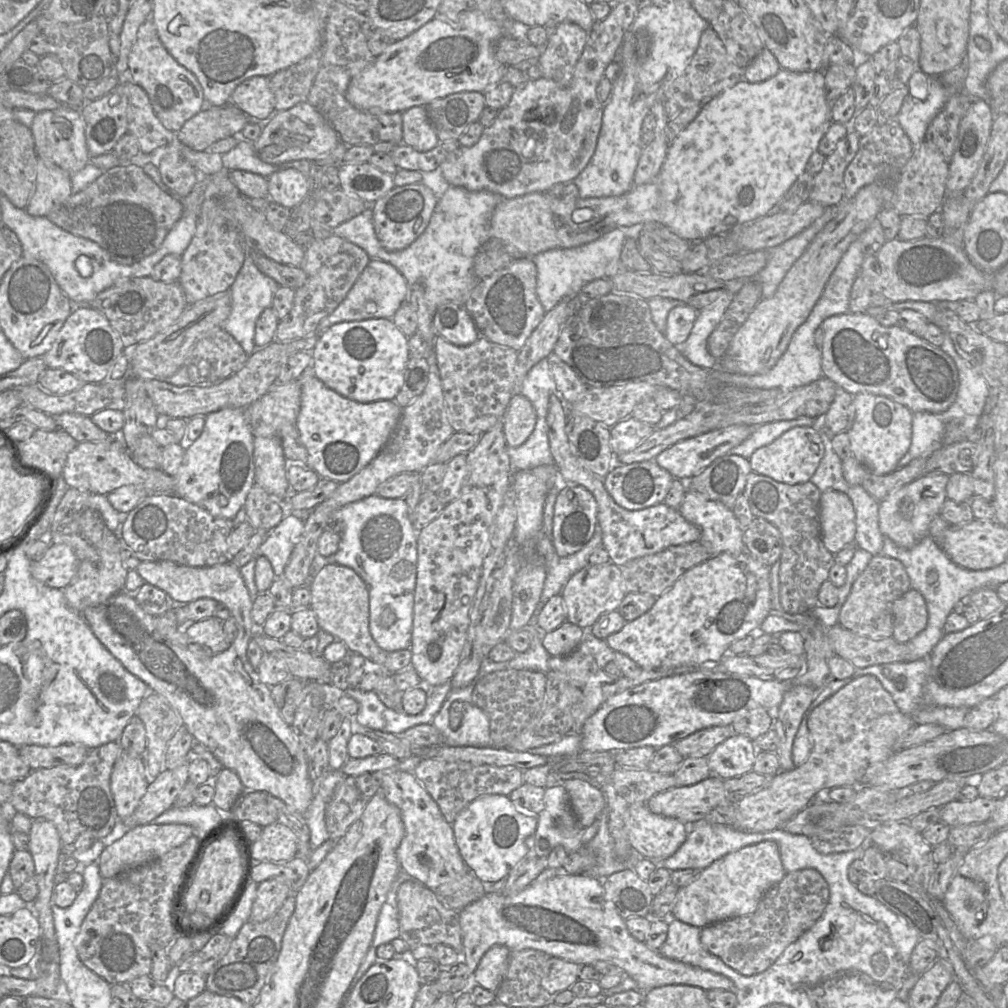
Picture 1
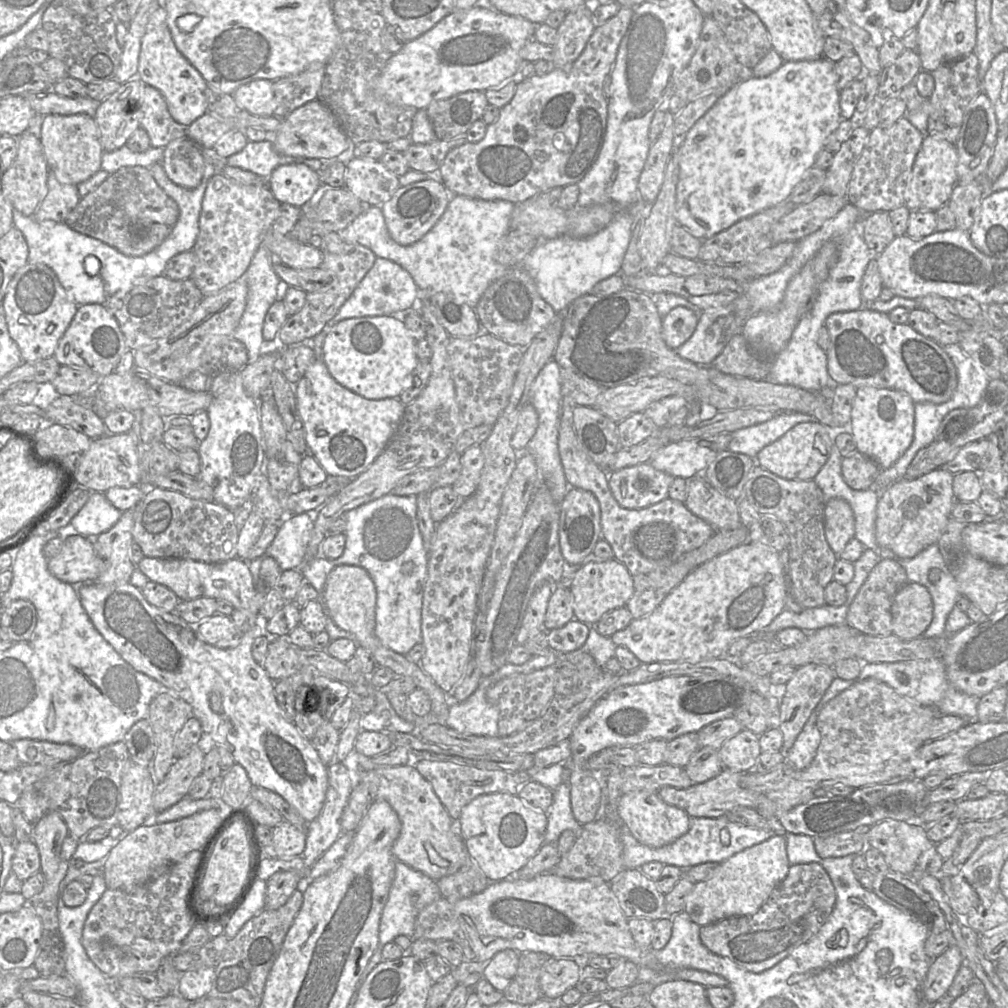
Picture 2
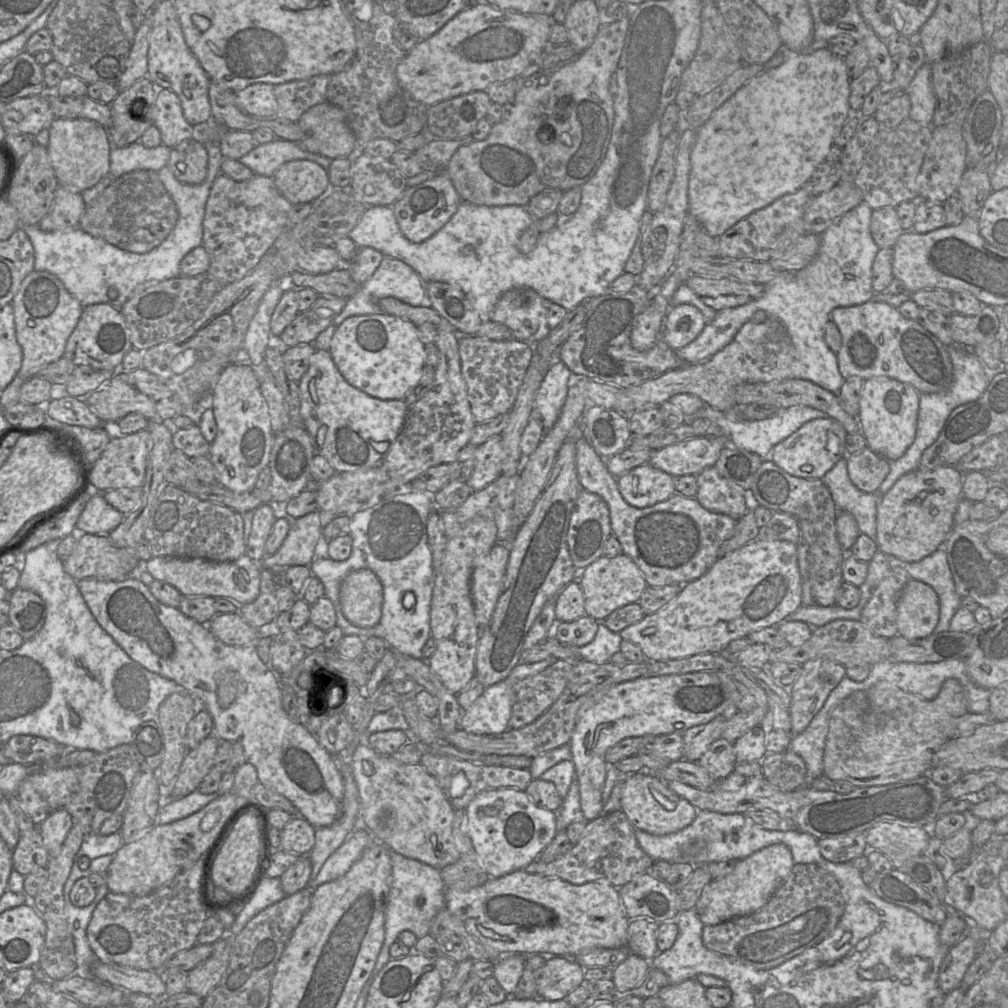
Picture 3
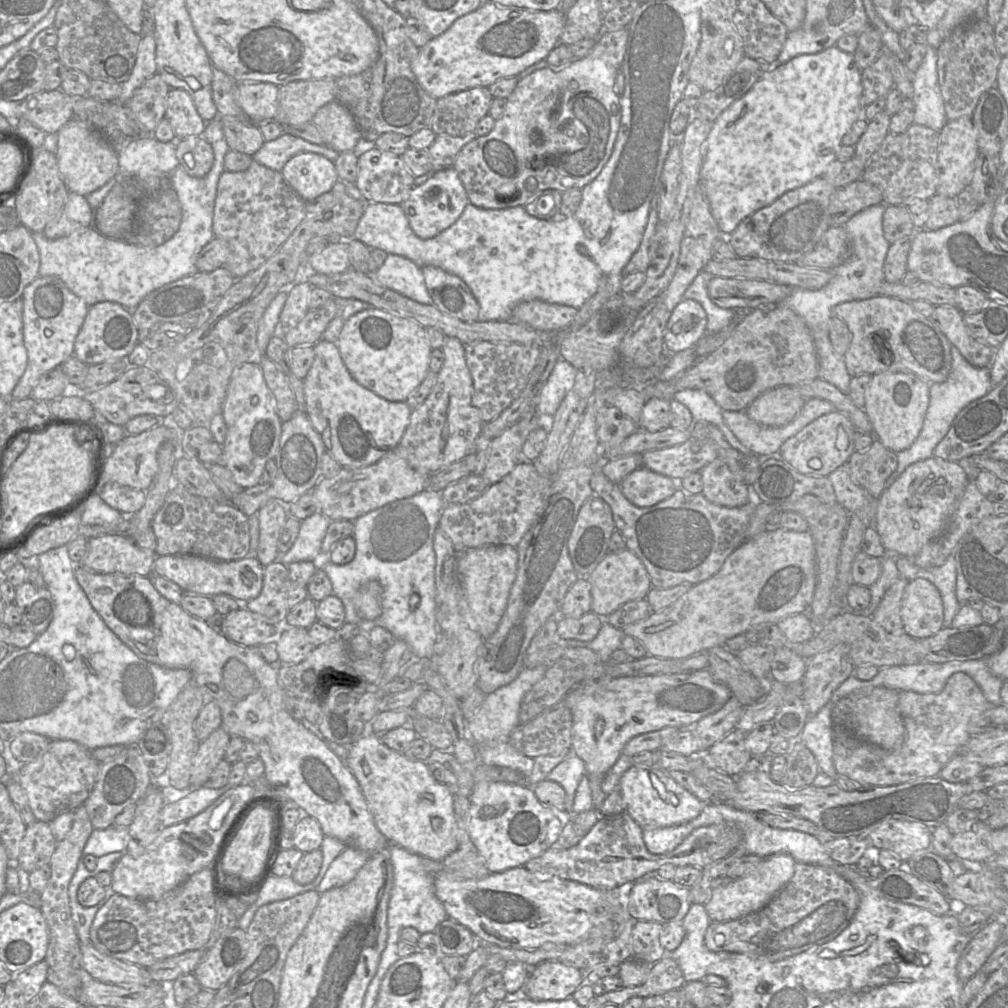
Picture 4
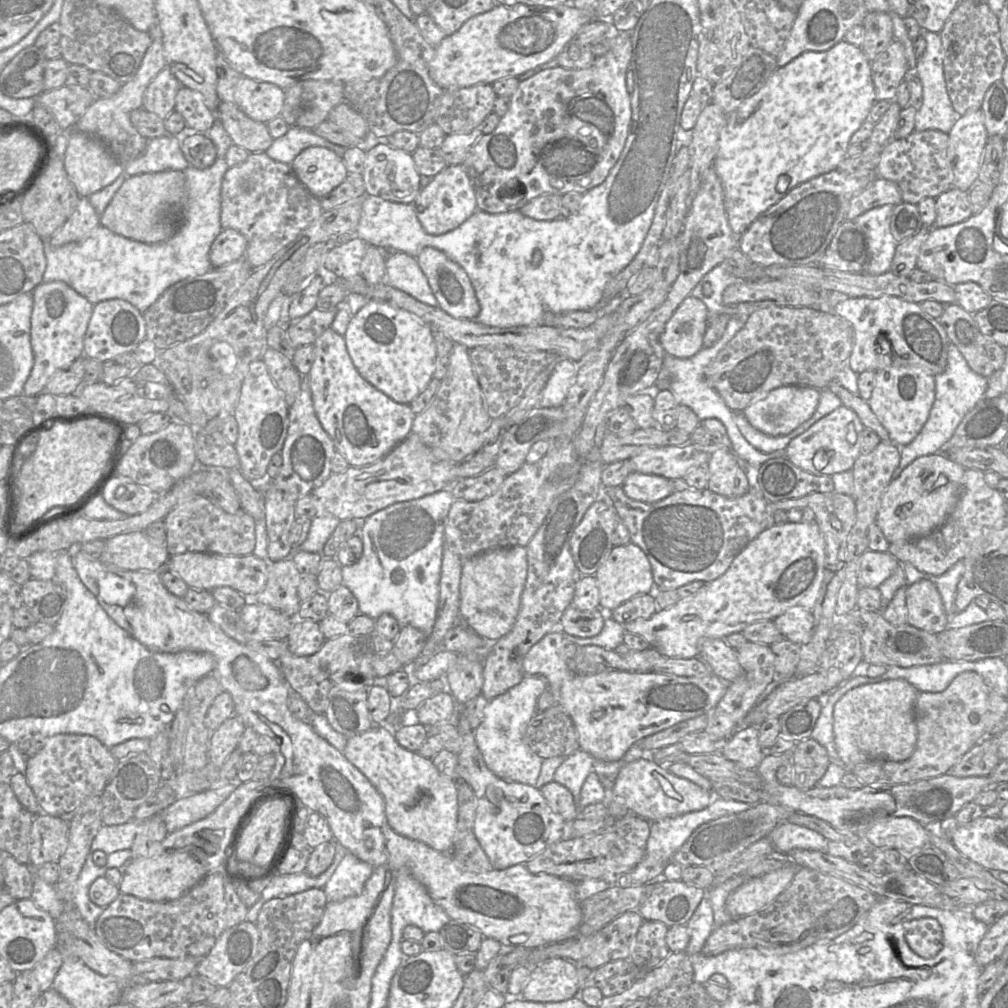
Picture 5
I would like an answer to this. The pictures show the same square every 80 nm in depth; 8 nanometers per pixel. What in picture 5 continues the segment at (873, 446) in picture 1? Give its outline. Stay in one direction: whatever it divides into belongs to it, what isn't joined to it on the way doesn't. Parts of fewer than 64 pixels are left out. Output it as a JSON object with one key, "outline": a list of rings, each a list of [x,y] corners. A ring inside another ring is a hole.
{"outline":[[[889,366],[876,371],[875,386],[867,401],[880,423],[888,431],[890,440],[903,447],[914,440],[926,423],[935,400],[935,375],[916,366]]]}

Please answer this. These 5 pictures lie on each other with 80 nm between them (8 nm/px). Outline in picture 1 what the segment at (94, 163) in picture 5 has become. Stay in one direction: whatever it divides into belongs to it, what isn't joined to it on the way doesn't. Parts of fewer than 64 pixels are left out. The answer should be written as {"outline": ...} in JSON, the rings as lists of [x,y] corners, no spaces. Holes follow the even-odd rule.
{"outline":[[[63,106],[55,110],[38,112],[30,130],[38,157],[54,163],[68,174],[78,172],[90,162],[91,157],[85,137],[85,121],[80,109]]]}

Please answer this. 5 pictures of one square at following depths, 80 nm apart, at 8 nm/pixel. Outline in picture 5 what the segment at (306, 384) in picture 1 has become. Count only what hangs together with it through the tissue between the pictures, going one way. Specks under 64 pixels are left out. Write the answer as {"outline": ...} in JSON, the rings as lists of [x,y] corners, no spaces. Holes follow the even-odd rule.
{"outline":[[[331,327],[313,346],[314,362],[308,374],[313,405],[336,451],[350,466],[366,466],[380,460],[412,432],[416,414],[409,404],[394,401],[360,375],[348,353],[344,336]]]}

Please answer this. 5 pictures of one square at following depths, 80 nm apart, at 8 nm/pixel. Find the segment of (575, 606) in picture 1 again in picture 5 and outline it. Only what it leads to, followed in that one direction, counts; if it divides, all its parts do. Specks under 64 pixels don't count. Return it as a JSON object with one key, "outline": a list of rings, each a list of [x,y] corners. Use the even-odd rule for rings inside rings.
{"outline":[[[632,542],[613,547],[594,576],[600,593],[599,609],[603,611],[613,611],[635,596],[654,591],[651,564],[643,550]]]}

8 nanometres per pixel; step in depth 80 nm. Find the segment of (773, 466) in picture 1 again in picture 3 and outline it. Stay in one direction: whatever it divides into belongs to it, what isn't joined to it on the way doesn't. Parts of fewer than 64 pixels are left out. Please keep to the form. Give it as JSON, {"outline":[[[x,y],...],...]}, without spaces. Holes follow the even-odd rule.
{"outline":[[[830,417],[806,422],[797,431],[774,446],[769,458],[792,476],[804,479],[822,479],[841,459],[846,458],[847,431],[837,420]]]}

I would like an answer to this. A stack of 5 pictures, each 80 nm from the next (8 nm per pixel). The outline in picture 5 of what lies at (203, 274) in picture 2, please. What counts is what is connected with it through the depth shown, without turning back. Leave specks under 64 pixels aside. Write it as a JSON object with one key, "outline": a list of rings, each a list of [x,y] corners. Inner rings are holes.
{"outline":[[[265,152],[250,153],[239,165],[229,167],[221,187],[221,225],[233,228],[247,240],[245,260],[255,270],[265,265],[278,251],[297,238],[302,230],[323,213],[320,199],[297,178],[291,164],[270,158]]]}

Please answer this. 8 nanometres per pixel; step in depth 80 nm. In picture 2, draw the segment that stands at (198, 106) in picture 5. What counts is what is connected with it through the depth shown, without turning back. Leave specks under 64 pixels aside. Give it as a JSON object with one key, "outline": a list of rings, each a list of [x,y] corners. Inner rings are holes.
{"outline":[[[149,85],[144,89],[143,112],[140,128],[148,133],[151,147],[165,148],[172,141],[187,136],[187,126],[171,116],[163,95]]]}

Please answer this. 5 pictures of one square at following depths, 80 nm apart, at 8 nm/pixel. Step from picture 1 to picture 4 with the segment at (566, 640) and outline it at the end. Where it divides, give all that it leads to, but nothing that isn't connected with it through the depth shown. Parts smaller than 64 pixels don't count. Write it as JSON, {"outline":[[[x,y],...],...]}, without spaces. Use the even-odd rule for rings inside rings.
{"outline":[[[588,612],[580,618],[557,616],[557,634],[562,639],[591,641],[601,629],[601,619],[594,612]]]}

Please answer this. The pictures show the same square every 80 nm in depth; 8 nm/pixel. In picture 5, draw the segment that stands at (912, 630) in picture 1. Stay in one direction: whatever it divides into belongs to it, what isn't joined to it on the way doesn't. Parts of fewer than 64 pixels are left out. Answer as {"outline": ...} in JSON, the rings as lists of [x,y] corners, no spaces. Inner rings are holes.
{"outline":[[[927,579],[906,587],[907,623],[932,634],[939,634],[950,625],[940,592]]]}

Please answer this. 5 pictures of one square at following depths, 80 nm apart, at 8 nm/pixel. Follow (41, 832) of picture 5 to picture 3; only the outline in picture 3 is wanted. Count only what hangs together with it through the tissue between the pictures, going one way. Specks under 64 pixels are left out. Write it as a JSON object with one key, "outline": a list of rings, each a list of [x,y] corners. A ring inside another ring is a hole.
{"outline":[[[35,826],[20,833],[19,841],[12,852],[12,867],[24,877],[47,866],[49,855],[42,836]]]}

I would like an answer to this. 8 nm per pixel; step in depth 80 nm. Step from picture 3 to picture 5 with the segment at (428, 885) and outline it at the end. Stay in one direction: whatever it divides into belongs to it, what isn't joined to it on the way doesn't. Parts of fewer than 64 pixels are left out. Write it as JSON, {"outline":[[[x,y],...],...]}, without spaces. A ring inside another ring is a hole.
{"outline":[[[406,870],[397,871],[391,910],[391,932],[396,945],[408,925],[417,926],[424,933],[438,932],[450,920],[418,880]]]}

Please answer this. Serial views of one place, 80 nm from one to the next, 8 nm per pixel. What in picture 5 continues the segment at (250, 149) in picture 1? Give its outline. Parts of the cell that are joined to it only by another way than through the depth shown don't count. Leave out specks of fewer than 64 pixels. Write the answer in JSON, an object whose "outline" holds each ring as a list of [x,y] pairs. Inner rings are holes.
{"outline":[[[290,126],[283,136],[273,140],[265,153],[273,160],[291,164],[300,152],[312,146],[331,149],[340,157],[346,151],[345,147],[326,140],[315,134],[312,129]]]}

